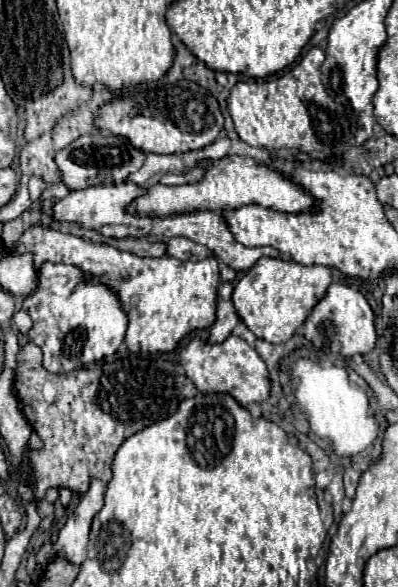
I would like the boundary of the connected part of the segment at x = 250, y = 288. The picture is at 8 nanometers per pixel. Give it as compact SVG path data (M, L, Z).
M261 258L245 276L235 284L233 306L241 322L259 338L271 344L285 344L303 320L309 316L313 306L325 296L331 284L331 270L325 266L301 266L281 258Z

